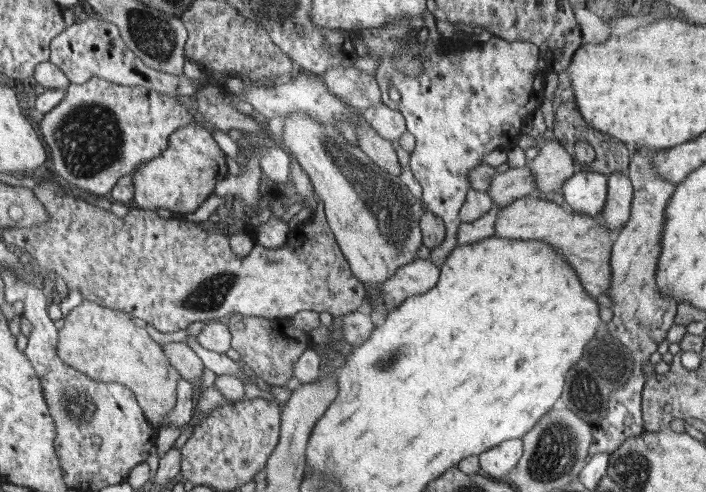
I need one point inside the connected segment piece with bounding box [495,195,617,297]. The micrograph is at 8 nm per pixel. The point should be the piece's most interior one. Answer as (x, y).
(586, 241)

